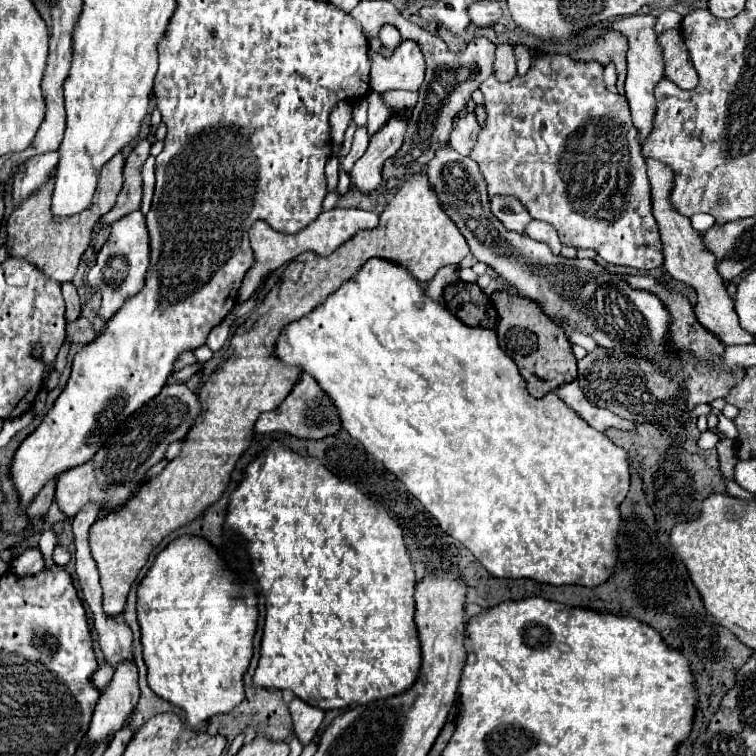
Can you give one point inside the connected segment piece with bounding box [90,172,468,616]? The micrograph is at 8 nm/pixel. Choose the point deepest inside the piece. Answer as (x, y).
(414, 232)

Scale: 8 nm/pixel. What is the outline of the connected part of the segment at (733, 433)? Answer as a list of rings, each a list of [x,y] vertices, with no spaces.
[[[722,413],[718,414],[718,424],[717,430],[725,435],[727,438],[735,441],[738,437],[738,431],[734,422],[725,416]]]

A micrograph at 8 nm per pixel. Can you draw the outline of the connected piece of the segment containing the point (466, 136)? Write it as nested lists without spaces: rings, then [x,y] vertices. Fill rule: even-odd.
[[[464,112],[458,118],[458,122],[450,134],[450,148],[466,150],[466,154],[470,154],[476,144],[478,132],[480,132],[480,124],[478,124],[474,112]]]

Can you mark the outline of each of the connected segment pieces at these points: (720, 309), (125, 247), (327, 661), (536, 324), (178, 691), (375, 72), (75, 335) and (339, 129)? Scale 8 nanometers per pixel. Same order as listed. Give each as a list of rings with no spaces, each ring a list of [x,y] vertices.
[[[646,158],[646,168],[648,168],[648,180],[652,188],[652,206],[654,206],[654,216],[660,226],[660,234],[664,240],[664,268],[672,278],[678,278],[680,282],[690,284],[698,292],[698,302],[694,306],[694,314],[698,322],[712,332],[724,346],[736,346],[736,344],[752,344],[754,336],[740,328],[738,316],[734,312],[734,300],[728,296],[724,280],[716,272],[716,260],[712,252],[706,248],[704,238],[700,232],[696,232],[690,224],[688,216],[680,216],[670,202],[670,192],[672,192],[672,168],[666,164],[660,164],[660,160]]]
[[[140,210],[130,212],[128,216],[122,216],[112,224],[110,236],[102,250],[98,252],[96,264],[88,270],[88,282],[102,292],[102,308],[100,318],[110,320],[124,300],[128,296],[134,296],[144,286],[144,272],[148,270],[148,258],[150,258],[150,246],[148,246],[148,230],[144,222],[144,214]]]
[[[276,444],[268,454],[260,454],[246,470],[244,480],[230,496],[226,528],[236,530],[240,536],[246,538],[248,554],[252,558],[252,570],[256,574],[258,586],[266,598],[266,624],[260,648],[260,662],[254,674],[254,684],[262,688],[278,688],[278,690],[292,690],[300,700],[320,710],[340,710],[350,708],[356,704],[368,704],[380,698],[390,698],[400,692],[406,692],[418,676],[422,652],[418,642],[418,630],[414,626],[414,568],[412,560],[406,552],[406,544],[402,538],[400,526],[388,516],[388,512],[378,502],[364,496],[354,484],[336,478],[328,468],[322,466],[318,458],[302,458],[290,452],[286,446]]]
[[[494,292],[490,298],[500,316],[500,322],[496,328],[500,348],[516,362],[526,382],[526,388],[532,396],[542,398],[544,394],[554,392],[558,386],[576,380],[578,376],[576,358],[572,354],[572,346],[568,338],[564,336],[560,326],[538,308],[534,300],[522,298],[518,294],[508,294],[508,292]]]
[[[184,534],[158,554],[138,588],[138,622],[142,630],[144,662],[148,666],[148,684],[160,698],[186,712],[188,726],[194,728],[212,714],[228,712],[244,700],[242,676],[254,652],[258,598],[254,588],[228,568],[226,558],[208,540]]]
[[[402,40],[390,58],[368,50],[370,84],[374,92],[420,90],[424,80],[424,56],[412,40]]]
[[[76,320],[72,324],[66,326],[66,336],[68,340],[74,344],[74,342],[80,342],[80,344],[90,344],[98,332],[94,330],[94,326],[88,322],[88,320]]]
[[[340,102],[330,114],[330,128],[332,128],[334,144],[338,144],[338,146],[342,144],[350,120],[352,120],[352,106],[346,104],[346,102]]]

